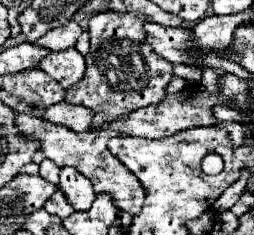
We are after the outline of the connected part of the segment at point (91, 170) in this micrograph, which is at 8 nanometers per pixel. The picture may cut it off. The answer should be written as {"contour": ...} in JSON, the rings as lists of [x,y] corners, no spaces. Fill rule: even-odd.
{"contour":[[[17,114],[17,126],[19,126],[21,134],[37,138],[41,142],[41,150],[43,150],[45,158],[53,160],[59,168],[63,168],[63,166],[77,168],[85,178],[89,178],[93,182],[95,192],[111,194],[111,198],[119,210],[129,212],[133,216],[137,216],[141,212],[143,200],[145,200],[145,188],[141,188],[141,182],[137,178],[133,178],[133,174],[117,158],[113,158],[109,154],[109,150],[107,150],[109,130],[79,134],[69,128],[61,128],[59,124],[51,124],[43,118],[27,116],[27,114]]]}

